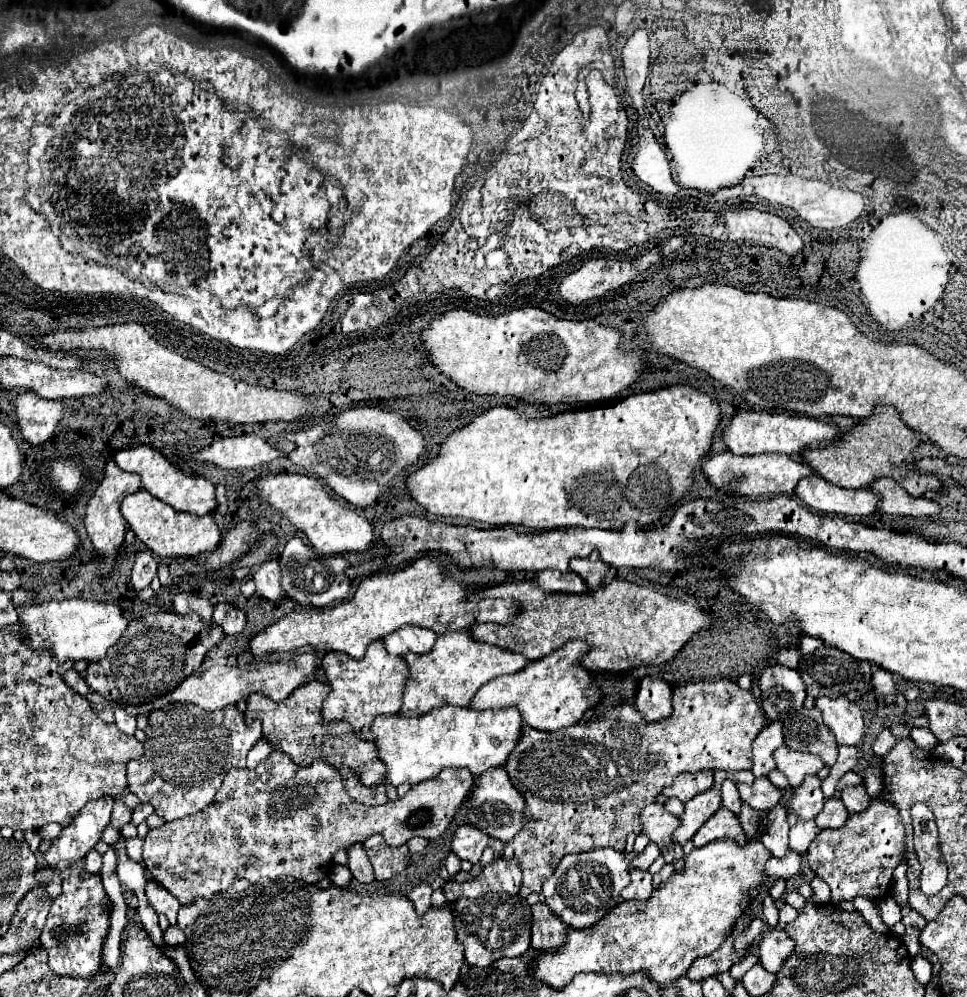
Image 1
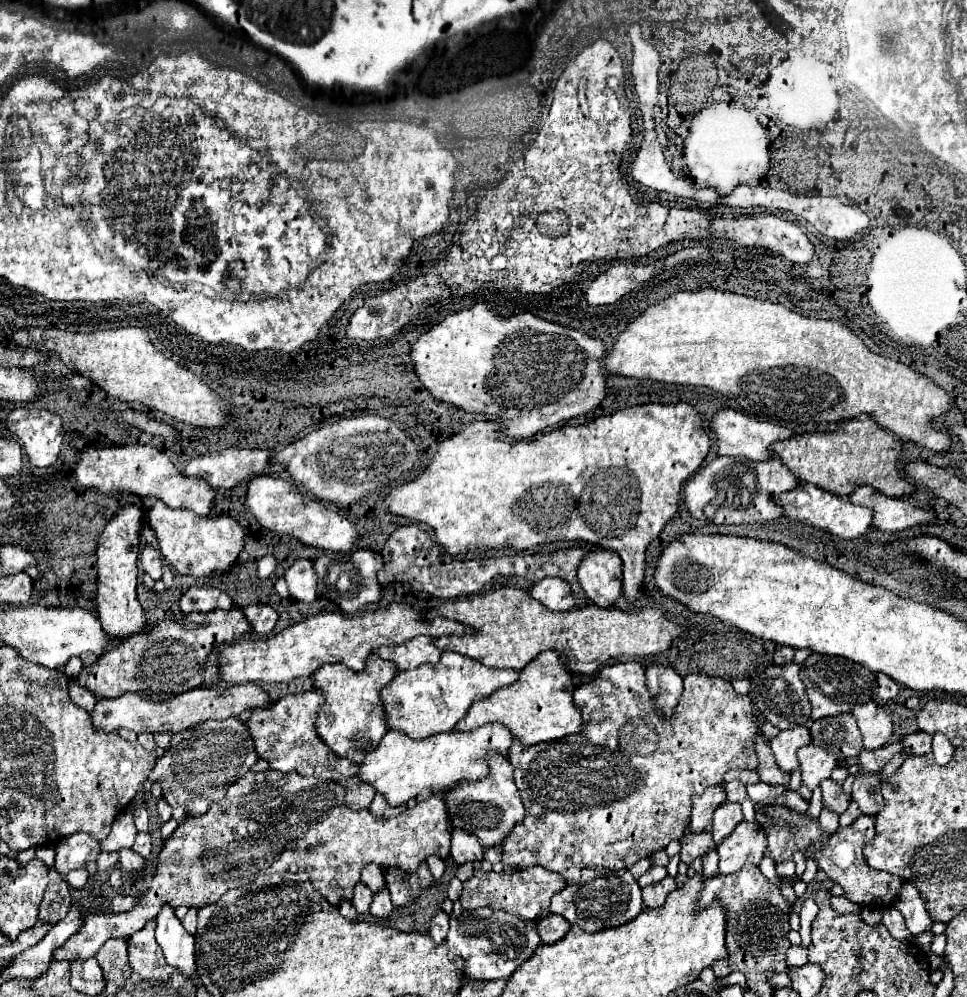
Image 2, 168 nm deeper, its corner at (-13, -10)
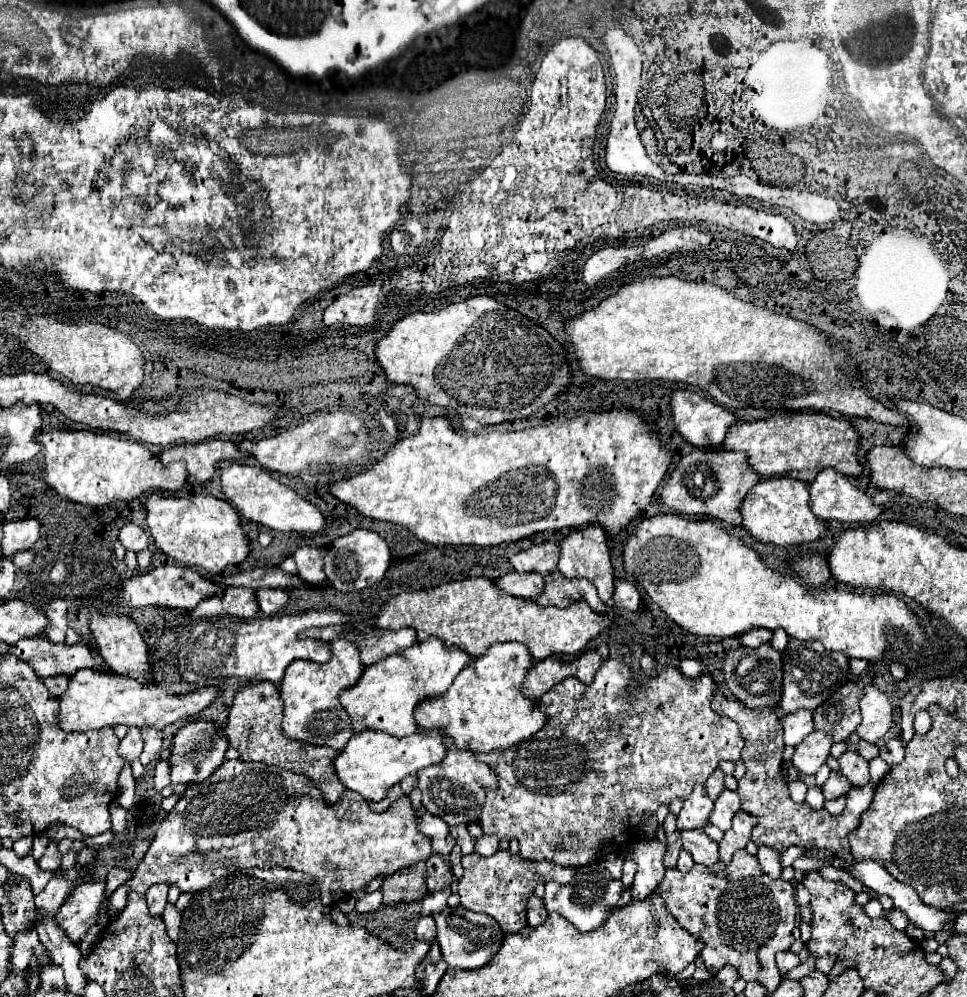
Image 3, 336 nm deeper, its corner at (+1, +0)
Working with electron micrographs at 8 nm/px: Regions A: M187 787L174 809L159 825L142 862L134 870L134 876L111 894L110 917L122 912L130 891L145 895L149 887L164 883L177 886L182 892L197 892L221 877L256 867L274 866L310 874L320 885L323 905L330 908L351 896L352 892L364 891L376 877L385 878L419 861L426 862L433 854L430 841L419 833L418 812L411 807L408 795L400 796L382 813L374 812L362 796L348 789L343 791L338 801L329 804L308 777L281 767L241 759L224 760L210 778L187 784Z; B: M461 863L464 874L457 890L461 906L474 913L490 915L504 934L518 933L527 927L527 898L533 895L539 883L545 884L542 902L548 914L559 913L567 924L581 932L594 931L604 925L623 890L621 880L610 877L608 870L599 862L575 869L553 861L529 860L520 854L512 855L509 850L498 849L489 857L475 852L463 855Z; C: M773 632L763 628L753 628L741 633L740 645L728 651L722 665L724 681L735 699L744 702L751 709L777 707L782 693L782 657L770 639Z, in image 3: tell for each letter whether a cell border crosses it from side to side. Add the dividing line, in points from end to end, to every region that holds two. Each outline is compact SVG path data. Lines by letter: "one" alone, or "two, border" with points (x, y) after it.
A: one
B: two, border (576, 869), (572, 879), (567, 884), (560, 884), (554, 881), (548, 881), (545, 884)
C: two, border (768, 642), (764, 642), (755, 648), (746, 644), (740, 644)

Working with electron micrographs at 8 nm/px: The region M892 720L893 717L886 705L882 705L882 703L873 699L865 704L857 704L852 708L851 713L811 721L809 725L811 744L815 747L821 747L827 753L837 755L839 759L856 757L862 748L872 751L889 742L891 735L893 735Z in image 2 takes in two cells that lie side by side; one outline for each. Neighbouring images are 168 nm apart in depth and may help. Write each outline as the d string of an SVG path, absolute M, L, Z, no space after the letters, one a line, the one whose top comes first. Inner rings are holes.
M873 699L865 704L857 704L851 714L859 727L865 750L872 751L889 742L893 735L893 717L886 705Z
M851 713L811 721L809 735L812 745L839 759L856 757L863 748L859 727Z

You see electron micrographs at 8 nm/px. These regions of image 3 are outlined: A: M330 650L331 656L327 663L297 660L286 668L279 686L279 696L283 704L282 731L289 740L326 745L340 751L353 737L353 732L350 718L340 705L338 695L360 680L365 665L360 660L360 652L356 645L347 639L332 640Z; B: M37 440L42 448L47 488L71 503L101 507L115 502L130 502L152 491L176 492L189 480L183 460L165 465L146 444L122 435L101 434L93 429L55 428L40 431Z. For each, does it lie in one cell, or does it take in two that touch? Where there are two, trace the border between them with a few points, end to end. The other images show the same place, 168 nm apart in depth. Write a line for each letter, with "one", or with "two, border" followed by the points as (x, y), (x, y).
A: one
B: one

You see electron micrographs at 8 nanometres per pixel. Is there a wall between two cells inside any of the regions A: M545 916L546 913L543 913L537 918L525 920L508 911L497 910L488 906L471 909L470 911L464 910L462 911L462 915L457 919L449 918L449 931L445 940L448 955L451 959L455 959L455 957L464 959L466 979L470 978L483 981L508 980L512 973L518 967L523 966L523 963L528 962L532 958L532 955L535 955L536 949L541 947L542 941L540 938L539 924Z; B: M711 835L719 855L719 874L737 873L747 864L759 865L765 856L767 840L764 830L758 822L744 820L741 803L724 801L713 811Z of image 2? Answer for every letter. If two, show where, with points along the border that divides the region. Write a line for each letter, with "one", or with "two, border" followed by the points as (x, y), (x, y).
A: one
B: two, border (743, 820), (729, 833), (717, 846)

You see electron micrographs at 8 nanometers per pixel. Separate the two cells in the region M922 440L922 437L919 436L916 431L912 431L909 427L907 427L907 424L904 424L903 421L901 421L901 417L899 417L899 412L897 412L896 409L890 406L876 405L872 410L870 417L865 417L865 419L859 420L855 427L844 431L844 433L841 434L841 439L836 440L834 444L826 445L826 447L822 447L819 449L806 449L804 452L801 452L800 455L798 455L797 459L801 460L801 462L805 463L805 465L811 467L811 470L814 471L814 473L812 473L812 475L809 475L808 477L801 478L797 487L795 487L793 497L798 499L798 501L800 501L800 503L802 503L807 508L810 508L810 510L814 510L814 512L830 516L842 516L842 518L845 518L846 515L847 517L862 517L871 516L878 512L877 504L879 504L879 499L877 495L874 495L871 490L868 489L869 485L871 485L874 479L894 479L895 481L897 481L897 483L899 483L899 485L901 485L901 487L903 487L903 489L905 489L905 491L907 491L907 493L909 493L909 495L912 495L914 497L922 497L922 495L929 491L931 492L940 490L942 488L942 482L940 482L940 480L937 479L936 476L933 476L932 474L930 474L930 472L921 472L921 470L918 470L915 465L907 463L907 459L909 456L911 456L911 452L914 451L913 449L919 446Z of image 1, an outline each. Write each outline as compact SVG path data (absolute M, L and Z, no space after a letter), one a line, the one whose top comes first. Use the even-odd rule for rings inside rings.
M876 405L870 417L859 420L855 427L844 431L841 439L836 440L834 444L819 449L806 449L797 459L837 487L868 488L874 479L889 478L897 481L909 495L922 497L929 491L942 488L942 482L936 476L930 472L921 472L915 465L907 463L911 452L922 440L916 431L912 431L901 421L896 409Z
M818 473L799 481L793 497L810 510L824 515L871 516L878 512L879 499L868 488L845 489L829 483Z

